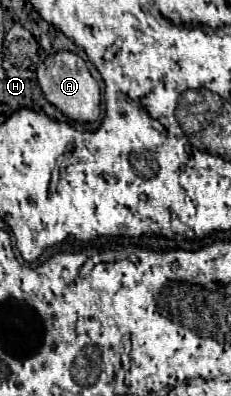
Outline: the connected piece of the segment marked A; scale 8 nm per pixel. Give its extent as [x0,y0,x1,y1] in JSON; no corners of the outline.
[37,51,101,121]

